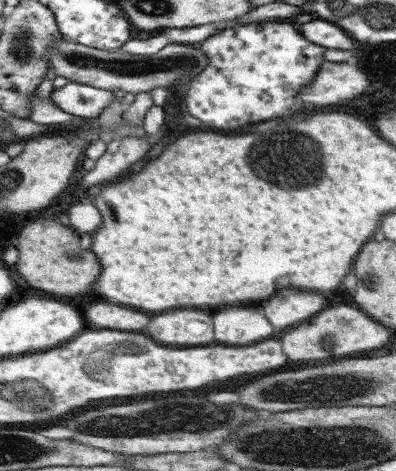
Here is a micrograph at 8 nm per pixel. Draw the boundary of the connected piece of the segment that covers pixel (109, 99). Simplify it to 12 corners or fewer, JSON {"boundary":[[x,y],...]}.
{"boundary":[[67,82],[51,94],[62,111],[99,118],[114,93]]}

